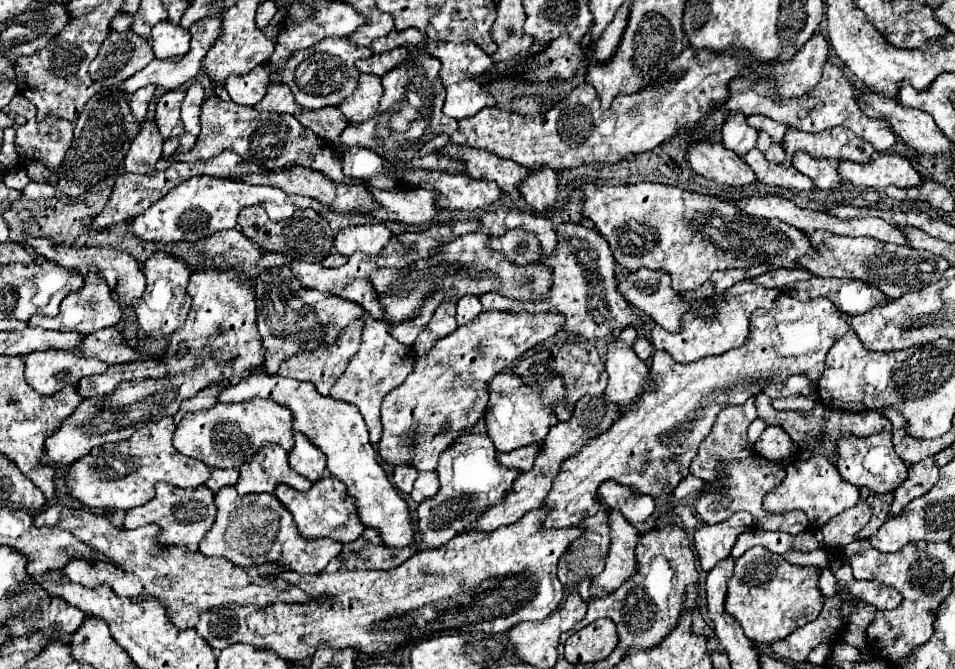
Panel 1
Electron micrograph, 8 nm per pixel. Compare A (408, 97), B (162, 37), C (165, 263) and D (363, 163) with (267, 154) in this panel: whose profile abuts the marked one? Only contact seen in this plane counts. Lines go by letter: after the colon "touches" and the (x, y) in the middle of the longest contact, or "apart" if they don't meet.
A: touches (335, 153)
B: apart
C: apart
D: touches (349, 175)

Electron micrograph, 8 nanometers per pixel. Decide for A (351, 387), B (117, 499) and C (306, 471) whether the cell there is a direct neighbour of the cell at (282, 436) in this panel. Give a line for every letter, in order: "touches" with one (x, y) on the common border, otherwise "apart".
A: apart
B: touches (187, 455)
C: touches (293, 442)

